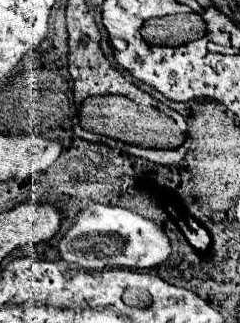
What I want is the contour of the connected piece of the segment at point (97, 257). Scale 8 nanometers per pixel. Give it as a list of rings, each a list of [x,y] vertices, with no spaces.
[[[89,203],[83,211],[79,211],[71,229],[67,231],[67,235],[61,237],[55,249],[63,261],[83,271],[109,267],[147,269],[163,263],[171,255],[169,237],[161,227],[133,211],[101,203]]]

